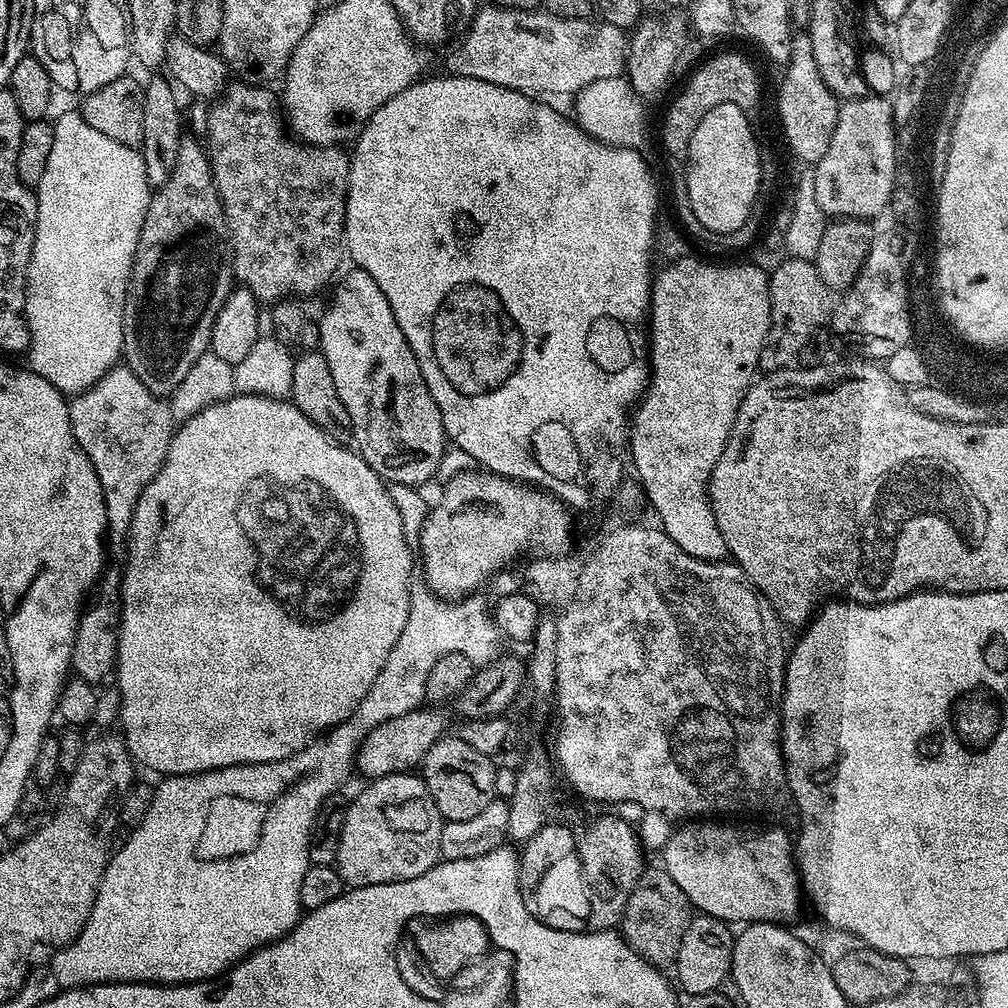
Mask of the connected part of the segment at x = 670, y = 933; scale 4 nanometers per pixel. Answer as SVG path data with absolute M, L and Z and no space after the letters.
M649 867L638 878L634 890L624 907L624 915L621 916L618 925L624 941L637 952L646 962L650 962L655 968L661 970L675 965L678 946L682 942L682 934L686 934L688 921L694 915L686 894L670 878L663 867Z

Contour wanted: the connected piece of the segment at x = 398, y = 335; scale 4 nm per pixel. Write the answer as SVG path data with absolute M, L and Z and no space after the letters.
M353 267L351 271L345 271L339 277L340 285L320 320L319 351L330 365L338 398L342 398L346 414L350 414L355 451L380 475L381 480L424 486L428 479L436 476L438 462L442 462L446 447L442 414L434 398L430 398L418 358L414 358L414 350L410 350L410 342L406 342L406 334L402 334L402 326L398 326L398 318L394 318L386 294L382 294L378 282L374 282L366 270Z

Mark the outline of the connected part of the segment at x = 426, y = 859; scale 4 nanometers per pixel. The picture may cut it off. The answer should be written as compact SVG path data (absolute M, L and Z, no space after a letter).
M399 772L398 774L383 776L377 780L365 783L363 786L365 788L356 797L354 795L351 797L346 810L346 822L342 822L342 838L338 842L338 858L334 865L336 873L342 877L348 888L365 888L366 886L378 886L379 884L406 882L410 878L418 878L419 876L427 877L431 873L432 867L441 859L440 839L442 838L445 821L441 817L438 806L434 806L434 798L430 794L430 790L425 786L423 779L416 774Z

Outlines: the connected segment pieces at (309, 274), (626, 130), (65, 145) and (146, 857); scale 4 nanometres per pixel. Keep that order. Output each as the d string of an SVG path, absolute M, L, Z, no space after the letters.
M229 83L215 97L212 105L216 105L208 112L206 139L212 177L228 223L232 271L235 279L248 288L261 305L271 306L289 298L305 298L341 271L340 259L346 256L344 215L350 156L340 146L306 144L293 138L286 127L277 93L275 96L268 89L271 87L235 83Z
M623 75L598 78L598 82L590 82L590 86L575 93L575 100L574 119L583 132L604 144L612 144L615 148L643 149L648 132L644 129L644 108L640 105L642 100Z
M79 111L64 112L57 120L54 120L54 147L50 150L50 159L46 162L46 174L42 174L42 182L40 187L35 189L34 195L36 197L36 233L30 254L28 289L24 307L30 330L26 364L32 371L46 378L46 382L53 384L59 392L79 394L94 386L108 371L117 366L124 350L122 318L124 317L124 299L128 289L128 275L132 269L132 259L138 246L138 234L142 230L142 222L146 218L150 199L146 166L136 148L126 146L122 142L114 142L114 138L106 138L106 134L94 130L94 126L90 126L90 122L86 122Z
M396 664L384 665L388 668L388 680L380 680L380 696L372 696L372 704L364 704L364 712L359 712L356 708L354 714L347 720L343 730L337 731L336 733L329 730L323 733L323 735L313 740L312 743L305 746L305 748L298 750L298 754L294 754L290 758L282 758L278 762L235 764L229 768L212 768L208 772L198 772L190 776L170 776L161 779L161 784L157 783L155 785L156 793L154 794L154 802L150 802L150 810L146 810L146 818L142 818L140 825L131 829L131 831L127 833L128 841L126 841L117 852L115 849L115 851L108 857L108 865L102 874L102 882L98 886L98 894L94 898L94 906L90 910L90 918L86 918L86 926L78 935L76 935L76 939L73 940L71 944L57 947L55 951L53 951L56 953L52 956L50 967L54 972L55 978L57 978L60 983L61 989L84 988L88 984L121 984L122 982L134 982L135 984L193 984L196 980L215 980L216 977L227 972L228 969L233 968L239 960L249 956L251 952L255 952L257 948L262 948L266 944L272 944L276 940L281 940L287 932L292 931L292 928L298 921L300 921L302 915L302 909L300 907L300 891L302 890L302 878L306 878L306 870L312 864L312 859L310 858L310 834L312 833L312 827L316 821L316 815L318 814L318 810L322 806L324 799L326 799L327 796L333 795L333 793L339 789L336 787L343 782L344 778L350 774L353 775L354 772L354 756L350 751L350 748L348 752L348 744L352 744L351 746L359 746L359 744L366 738L366 734L370 734L370 730L374 730L374 726L382 726L382 722L390 722L388 712L400 712L401 714L406 714L409 710L412 710L412 696L424 696L424 688L420 685L420 680L412 680L412 672L404 672L404 680L396 680Z

